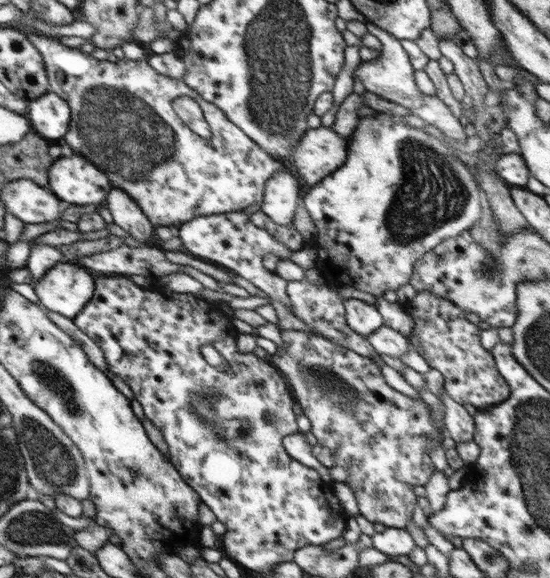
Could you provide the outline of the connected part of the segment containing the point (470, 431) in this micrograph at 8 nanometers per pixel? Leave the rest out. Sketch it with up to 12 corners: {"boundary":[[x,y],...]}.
{"boundary":[[445,388],[444,404],[447,435],[461,445],[474,439],[475,424],[463,404]]}

